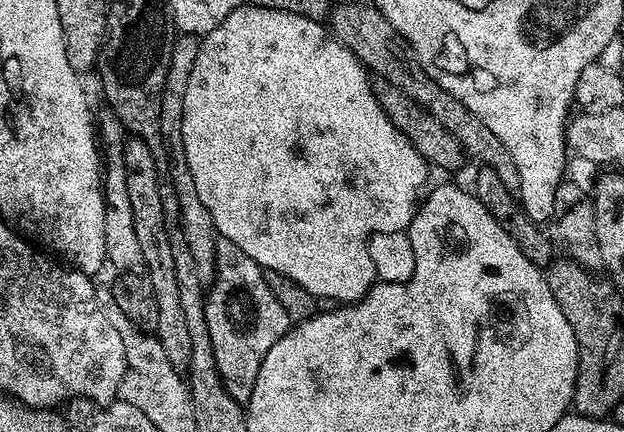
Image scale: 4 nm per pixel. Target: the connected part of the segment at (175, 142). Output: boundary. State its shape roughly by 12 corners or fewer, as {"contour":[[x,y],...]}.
{"contour":[[201,39],[172,42],[160,133],[180,228],[200,281],[216,277],[216,225],[194,189],[179,138]]}

